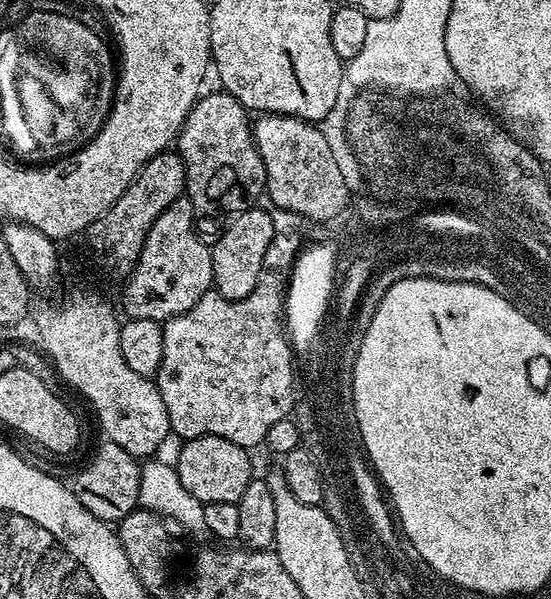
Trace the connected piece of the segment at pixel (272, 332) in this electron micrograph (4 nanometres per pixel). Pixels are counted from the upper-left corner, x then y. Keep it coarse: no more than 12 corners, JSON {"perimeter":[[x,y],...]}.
{"perimeter":[[276,231],[257,286],[164,319],[171,432],[254,449],[297,404]]}

